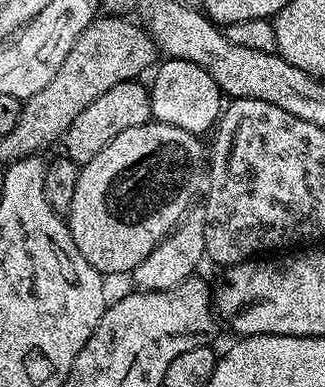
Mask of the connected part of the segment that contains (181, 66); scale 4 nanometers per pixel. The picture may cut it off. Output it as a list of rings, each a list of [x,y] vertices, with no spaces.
[[[167,58],[154,69],[153,75],[155,81],[149,84],[152,121],[175,126],[192,134],[210,133],[216,127],[225,107],[225,97],[204,68],[188,60]]]

